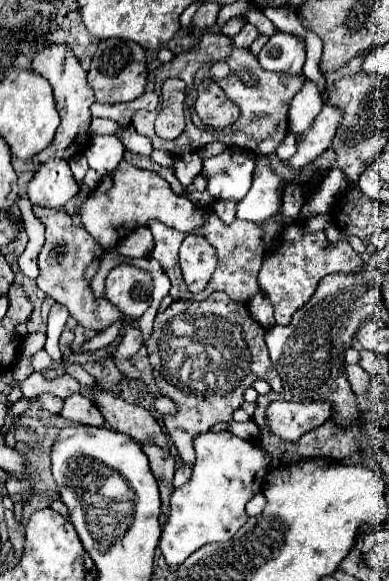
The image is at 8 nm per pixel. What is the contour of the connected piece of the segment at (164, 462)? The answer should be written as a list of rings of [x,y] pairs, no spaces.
[[[142,444],[142,452],[148,456],[150,460],[150,470],[158,480],[160,486],[160,498],[162,498],[162,512],[168,514],[170,510],[170,496],[174,492],[172,486],[172,476],[176,472],[176,460],[170,452],[158,448],[156,444]]]

